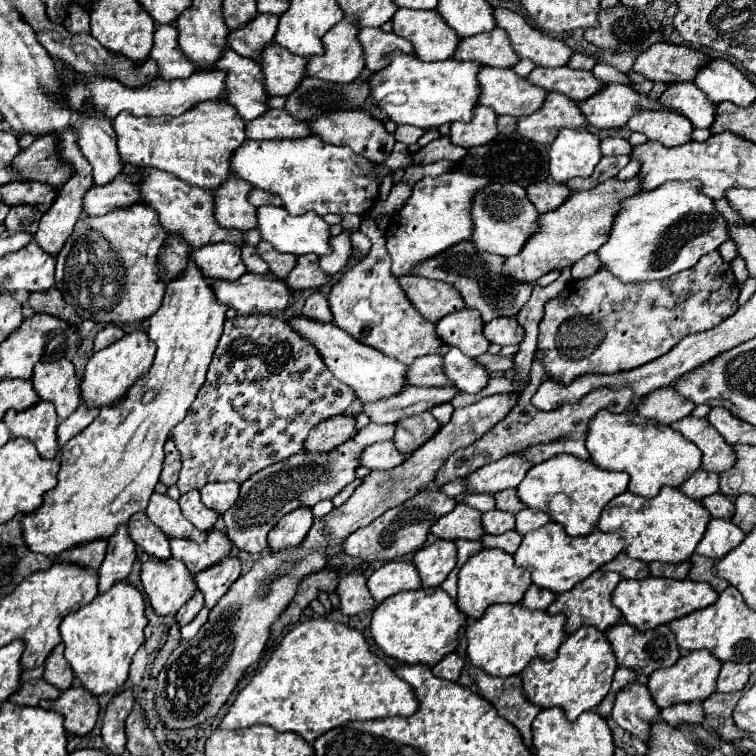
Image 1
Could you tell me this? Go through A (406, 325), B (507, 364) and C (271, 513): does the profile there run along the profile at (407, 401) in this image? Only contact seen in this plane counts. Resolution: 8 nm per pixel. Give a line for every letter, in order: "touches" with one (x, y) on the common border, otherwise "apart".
A: apart
B: apart
C: touches (383, 423)

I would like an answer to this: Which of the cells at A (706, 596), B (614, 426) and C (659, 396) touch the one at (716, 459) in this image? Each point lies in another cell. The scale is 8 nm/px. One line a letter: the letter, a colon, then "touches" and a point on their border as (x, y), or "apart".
A: apart
B: touches (691, 441)
C: touches (680, 419)

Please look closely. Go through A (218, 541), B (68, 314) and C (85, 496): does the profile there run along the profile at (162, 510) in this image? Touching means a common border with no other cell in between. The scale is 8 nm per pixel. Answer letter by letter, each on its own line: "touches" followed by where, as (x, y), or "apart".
A: touches (191, 540)
B: apart
C: touches (148, 501)

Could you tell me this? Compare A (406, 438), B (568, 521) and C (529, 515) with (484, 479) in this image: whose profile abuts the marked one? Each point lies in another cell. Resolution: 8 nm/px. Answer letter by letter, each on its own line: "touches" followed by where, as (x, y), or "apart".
A: apart
B: touches (525, 474)
C: apart

